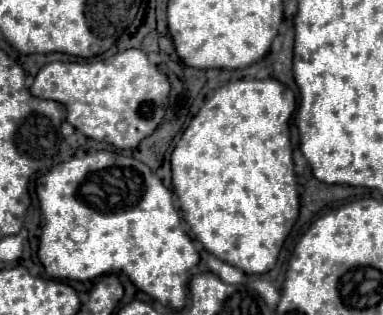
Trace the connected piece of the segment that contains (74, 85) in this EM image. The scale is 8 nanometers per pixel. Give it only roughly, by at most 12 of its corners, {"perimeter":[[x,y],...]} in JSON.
{"perimeter":[[144,51],[48,63],[30,93],[86,137],[134,149],[170,81]]}

